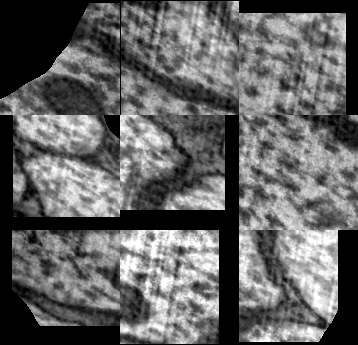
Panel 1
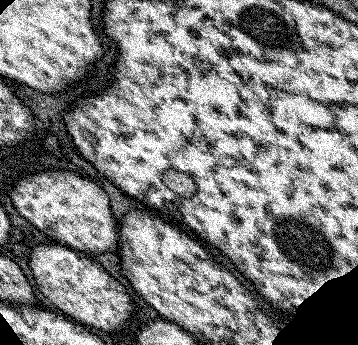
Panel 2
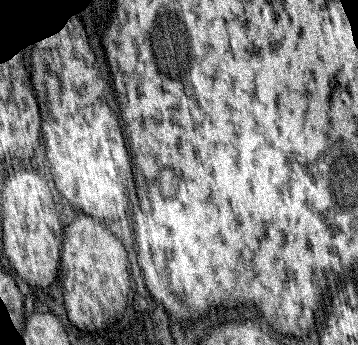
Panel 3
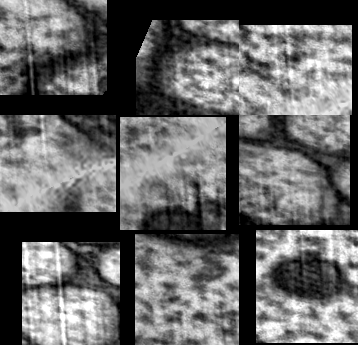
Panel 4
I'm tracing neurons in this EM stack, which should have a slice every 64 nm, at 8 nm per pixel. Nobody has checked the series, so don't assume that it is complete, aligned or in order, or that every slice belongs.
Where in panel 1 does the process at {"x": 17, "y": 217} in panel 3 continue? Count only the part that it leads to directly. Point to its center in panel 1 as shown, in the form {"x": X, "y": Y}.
{"x": 51, "y": 117}

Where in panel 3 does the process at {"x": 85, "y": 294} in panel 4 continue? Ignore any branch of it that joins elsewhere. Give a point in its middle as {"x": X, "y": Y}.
{"x": 95, "y": 282}

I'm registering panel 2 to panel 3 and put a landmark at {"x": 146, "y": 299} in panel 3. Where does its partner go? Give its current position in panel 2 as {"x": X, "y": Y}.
{"x": 67, "y": 145}

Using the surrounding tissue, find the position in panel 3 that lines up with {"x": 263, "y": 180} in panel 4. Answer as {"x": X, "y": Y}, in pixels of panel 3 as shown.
{"x": 84, "y": 149}

